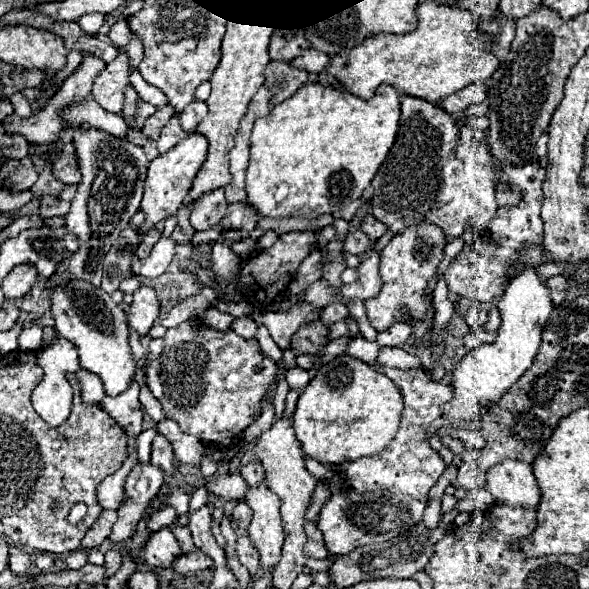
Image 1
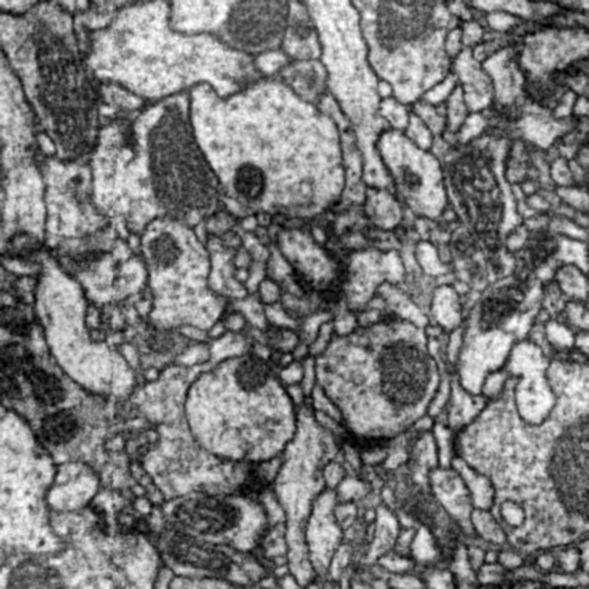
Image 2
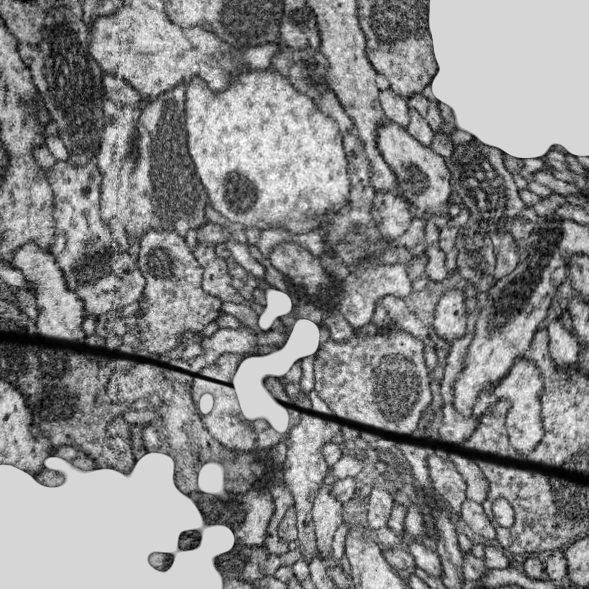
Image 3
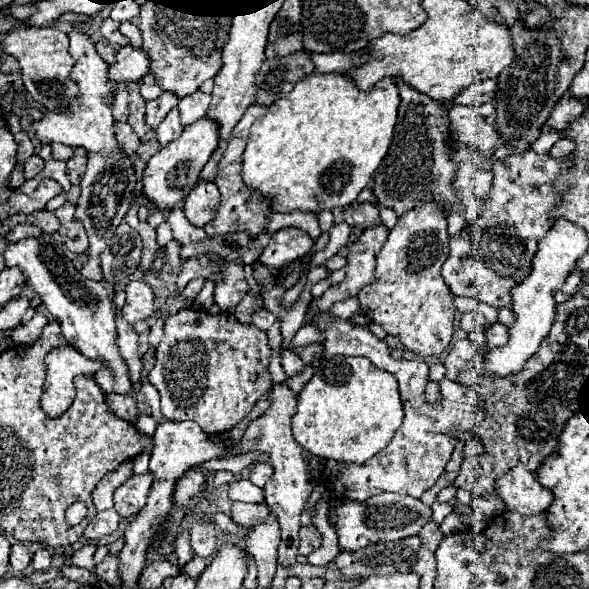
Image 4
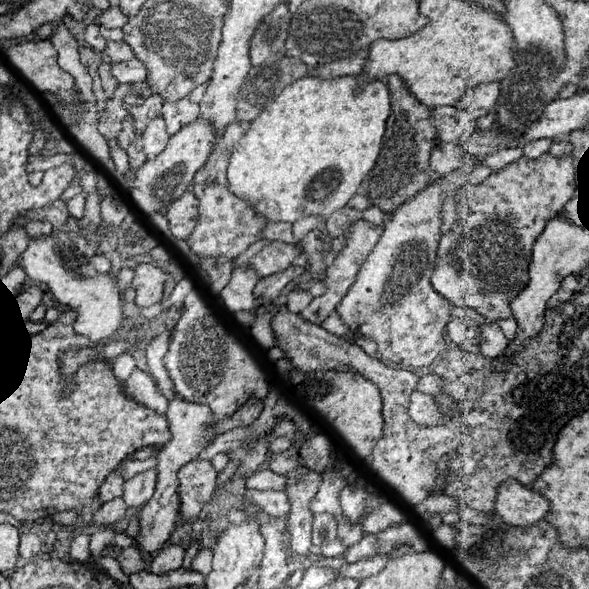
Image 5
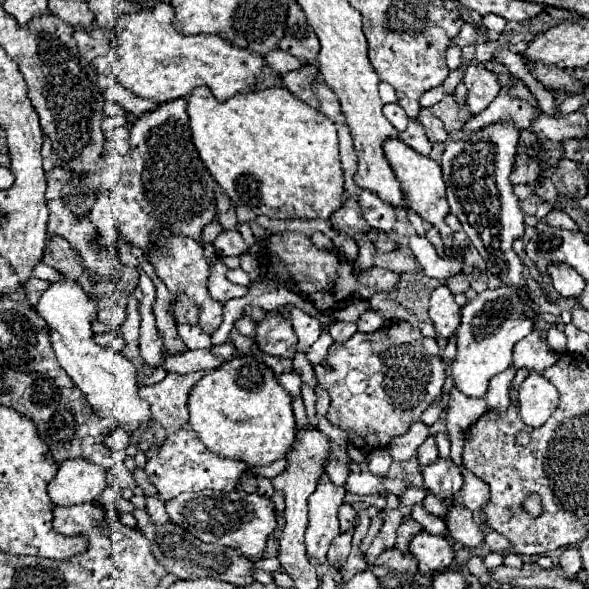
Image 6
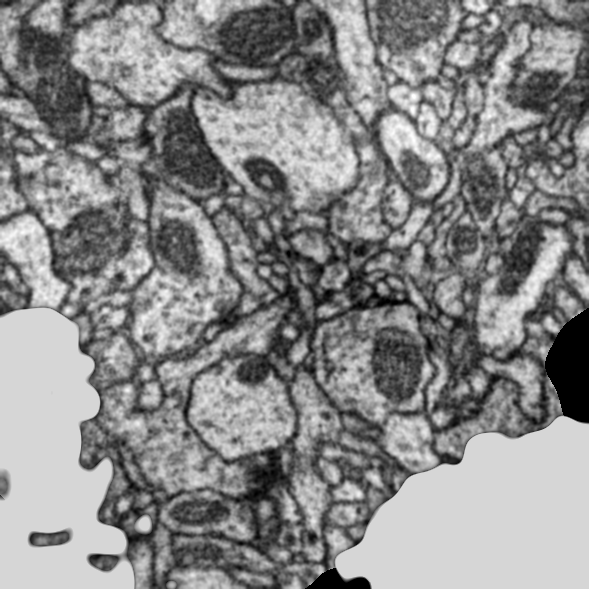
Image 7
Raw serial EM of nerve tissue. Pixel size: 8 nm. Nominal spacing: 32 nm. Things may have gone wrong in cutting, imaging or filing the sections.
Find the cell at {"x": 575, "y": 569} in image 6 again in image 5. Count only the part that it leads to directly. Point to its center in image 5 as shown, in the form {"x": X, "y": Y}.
{"x": 30, "y": 546}

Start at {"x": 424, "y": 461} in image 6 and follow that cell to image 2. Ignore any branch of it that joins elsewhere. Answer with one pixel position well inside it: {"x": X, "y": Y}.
{"x": 422, "y": 457}

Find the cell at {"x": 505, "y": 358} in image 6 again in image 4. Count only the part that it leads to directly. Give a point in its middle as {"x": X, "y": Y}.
{"x": 88, "y": 318}

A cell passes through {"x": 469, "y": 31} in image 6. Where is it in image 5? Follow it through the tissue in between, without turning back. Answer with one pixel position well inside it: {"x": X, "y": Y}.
{"x": 93, "y": 36}

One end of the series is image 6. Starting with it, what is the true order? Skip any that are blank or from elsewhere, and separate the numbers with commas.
6, 1, 2, 3, 4, 7, 5

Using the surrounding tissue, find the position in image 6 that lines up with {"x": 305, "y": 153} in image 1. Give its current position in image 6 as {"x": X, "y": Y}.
{"x": 283, "y": 153}

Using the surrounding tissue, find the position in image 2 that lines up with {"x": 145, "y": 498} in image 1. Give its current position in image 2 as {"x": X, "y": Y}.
{"x": 443, "y": 498}

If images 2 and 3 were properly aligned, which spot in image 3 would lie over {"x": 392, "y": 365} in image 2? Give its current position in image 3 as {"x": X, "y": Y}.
{"x": 385, "y": 379}

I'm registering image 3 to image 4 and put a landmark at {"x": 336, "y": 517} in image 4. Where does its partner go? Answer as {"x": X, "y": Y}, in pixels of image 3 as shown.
{"x": 265, "y": 509}

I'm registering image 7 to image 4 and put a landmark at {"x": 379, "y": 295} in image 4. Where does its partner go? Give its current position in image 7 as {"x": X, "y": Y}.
{"x": 218, "y": 290}

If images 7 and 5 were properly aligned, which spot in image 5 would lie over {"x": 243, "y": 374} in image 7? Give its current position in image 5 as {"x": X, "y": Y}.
{"x": 328, "y": 390}

